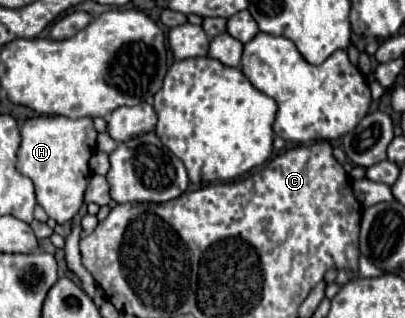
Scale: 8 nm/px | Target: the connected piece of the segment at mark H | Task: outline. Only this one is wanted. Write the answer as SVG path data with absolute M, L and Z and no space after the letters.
M38 116L20 128L20 148L16 152L16 170L28 176L36 186L36 200L58 224L72 220L84 204L88 178L92 176L88 160L96 150L96 130L92 118Z

